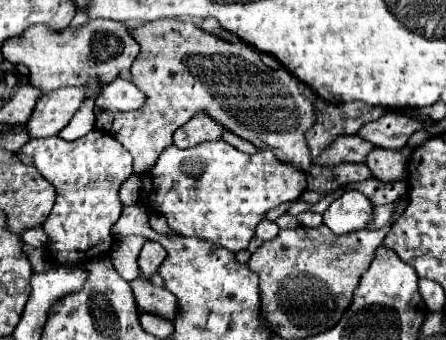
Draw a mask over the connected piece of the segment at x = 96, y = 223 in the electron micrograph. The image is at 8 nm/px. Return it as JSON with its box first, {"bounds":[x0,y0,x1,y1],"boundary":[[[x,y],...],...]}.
{"bounds":[22,131,134,263],"boundary":[[[90,131],[88,135],[76,141],[64,141],[60,137],[46,137],[46,139],[30,139],[22,149],[22,155],[32,157],[36,169],[56,187],[56,203],[50,211],[48,219],[44,221],[42,229],[48,235],[48,251],[56,263],[84,263],[92,257],[106,255],[112,247],[110,227],[118,221],[122,213],[122,203],[118,199],[118,187],[134,173],[130,153],[106,131]]]}

